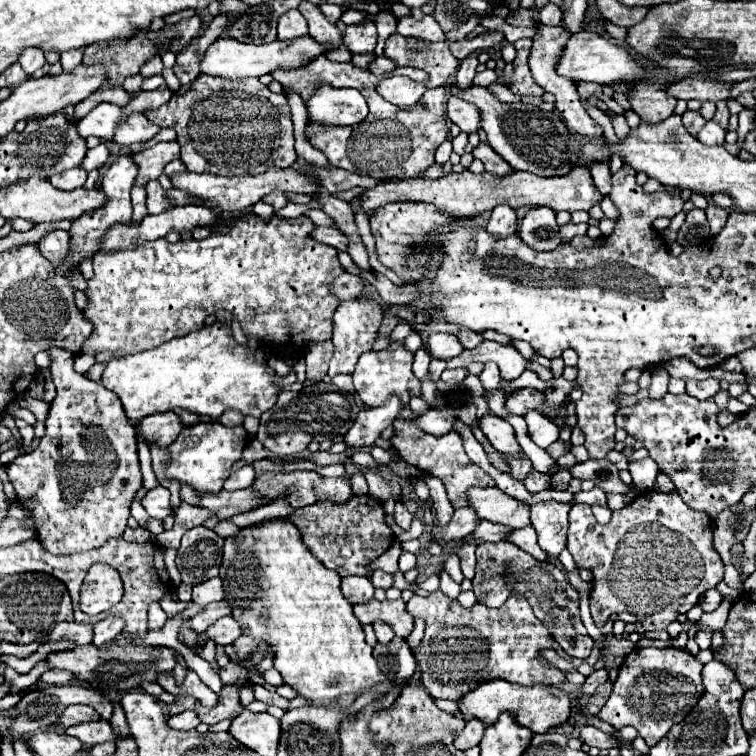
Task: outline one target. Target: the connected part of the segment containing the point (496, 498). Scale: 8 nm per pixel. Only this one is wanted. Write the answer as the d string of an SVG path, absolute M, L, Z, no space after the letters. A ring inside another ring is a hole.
M469 488L469 506L479 518L499 522L509 528L529 526L529 504L511 498L499 488Z

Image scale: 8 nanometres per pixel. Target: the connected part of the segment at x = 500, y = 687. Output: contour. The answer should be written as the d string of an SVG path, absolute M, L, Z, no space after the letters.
M507 680L483 682L477 688L473 688L471 692L467 692L465 696L461 696L461 700L457 700L457 704L461 710L461 718L467 722L481 720L485 726L491 726L499 720L499 714L509 712L517 720L517 724L529 728L533 734L545 734L551 728L563 724L571 712L569 696L563 690L543 686L543 684L537 684L537 686L509 684Z

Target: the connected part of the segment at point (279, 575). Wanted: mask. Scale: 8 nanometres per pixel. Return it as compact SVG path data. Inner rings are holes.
M277 518L277 520L265 520L261 524L255 524L255 526L249 526L249 528L241 528L237 536L227 536L225 538L225 546L223 546L223 566L221 566L221 574L219 574L223 580L225 580L225 600L231 604L233 608L233 618L239 620L243 624L243 630L245 634L253 636L253 638L267 638L269 644L273 646L275 650L275 668L281 672L285 684L293 686L301 696L309 698L311 700L311 706L335 706L337 704L333 702L333 698L337 698L339 694L345 694L345 692L375 692L373 686L387 680L379 666L377 666L377 660L373 658L371 654L371 646L365 642L365 634L363 634L363 626L359 624L359 620L355 620L355 614L353 614L353 606L341 596L341 576L337 576L337 572L333 570L327 570L311 552L309 548L305 548L303 540L301 540L301 532L299 528L289 522L287 518Z

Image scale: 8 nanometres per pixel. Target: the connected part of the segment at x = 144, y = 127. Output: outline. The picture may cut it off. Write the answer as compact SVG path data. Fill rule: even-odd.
M133 112L133 116L129 116L129 120L121 120L121 124L117 126L117 132L115 132L113 140L117 144L123 144L123 146L145 144L157 132L159 132L159 128L155 124L151 124L145 116L137 116L137 112Z

